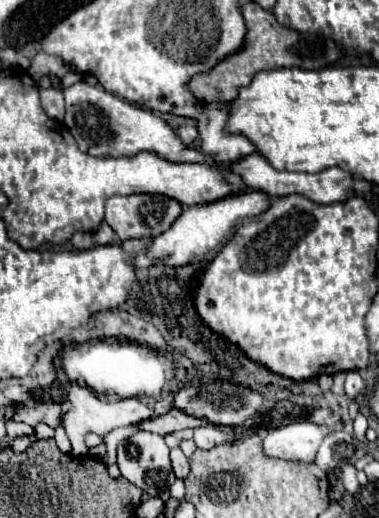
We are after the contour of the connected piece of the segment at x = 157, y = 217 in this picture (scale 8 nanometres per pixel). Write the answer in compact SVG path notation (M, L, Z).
M128 195L110 197L106 201L106 223L114 229L118 239L142 239L156 237L170 229L170 225L180 217L182 205L164 195Z

